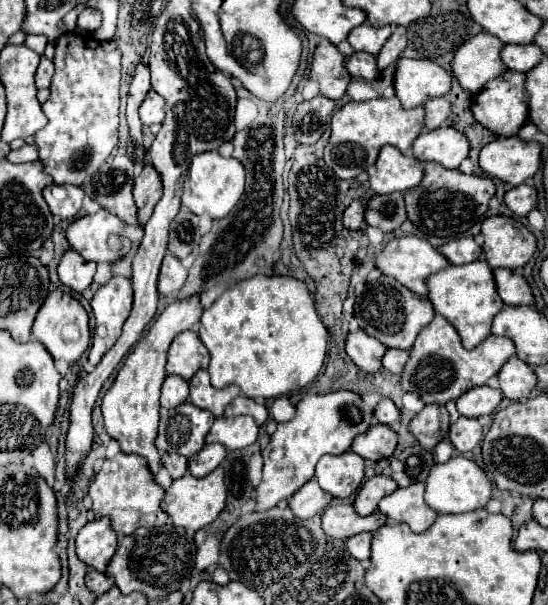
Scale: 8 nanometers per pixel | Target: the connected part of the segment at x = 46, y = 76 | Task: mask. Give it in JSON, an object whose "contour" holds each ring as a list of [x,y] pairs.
{"contour":[[[43,55],[43,57],[41,57],[41,63],[39,63],[39,67],[37,67],[37,75],[35,75],[35,85],[37,85],[37,89],[49,87],[51,77],[53,77],[53,61]]]}

